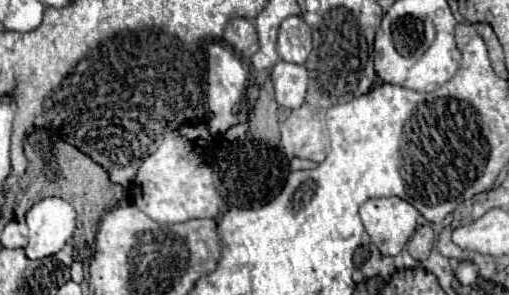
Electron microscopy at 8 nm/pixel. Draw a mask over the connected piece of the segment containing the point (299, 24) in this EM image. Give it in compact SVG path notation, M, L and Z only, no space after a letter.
M300 16L286 18L280 26L276 50L278 50L280 60L284 60L284 62L304 64L312 50L310 26Z

